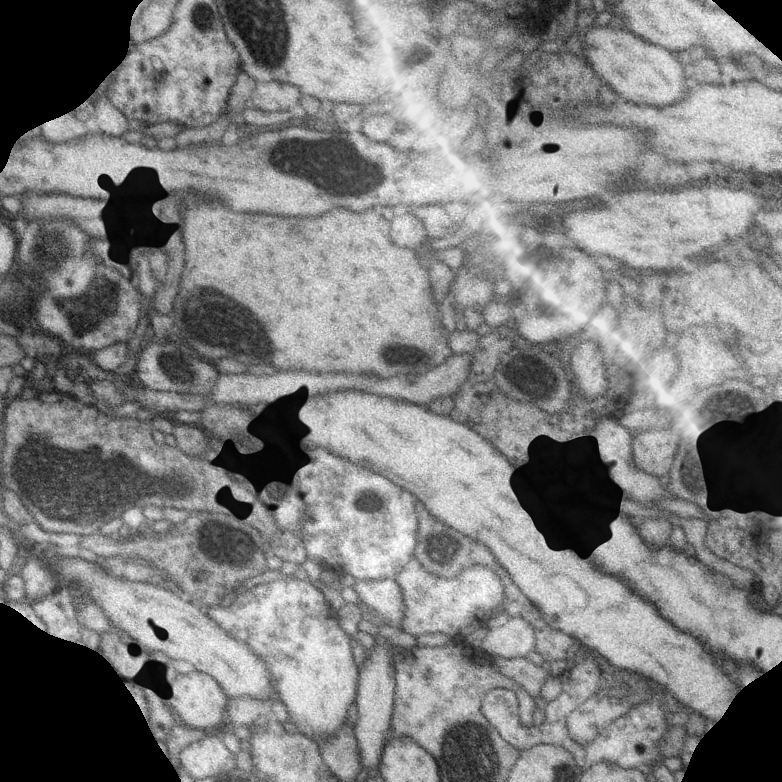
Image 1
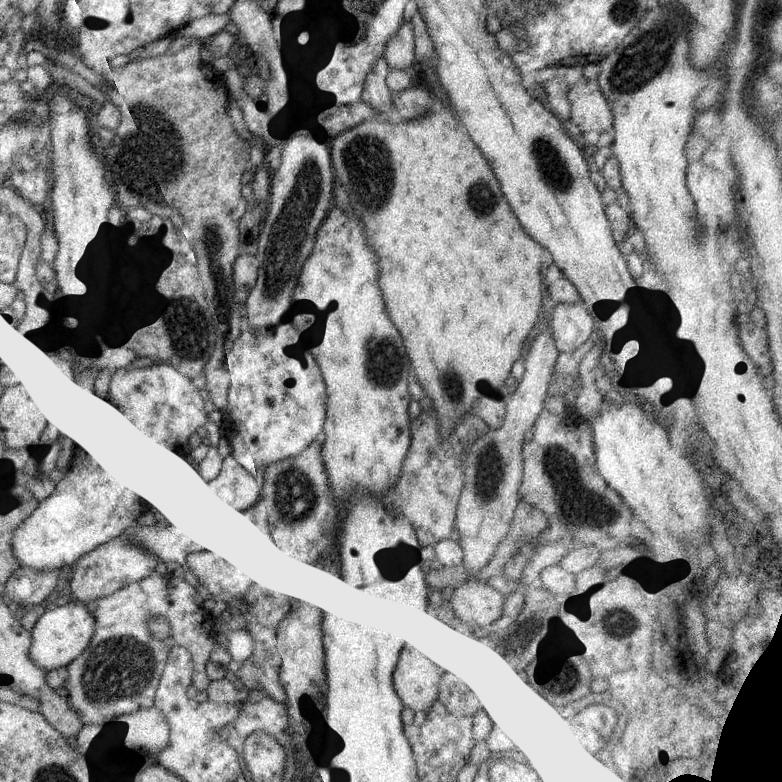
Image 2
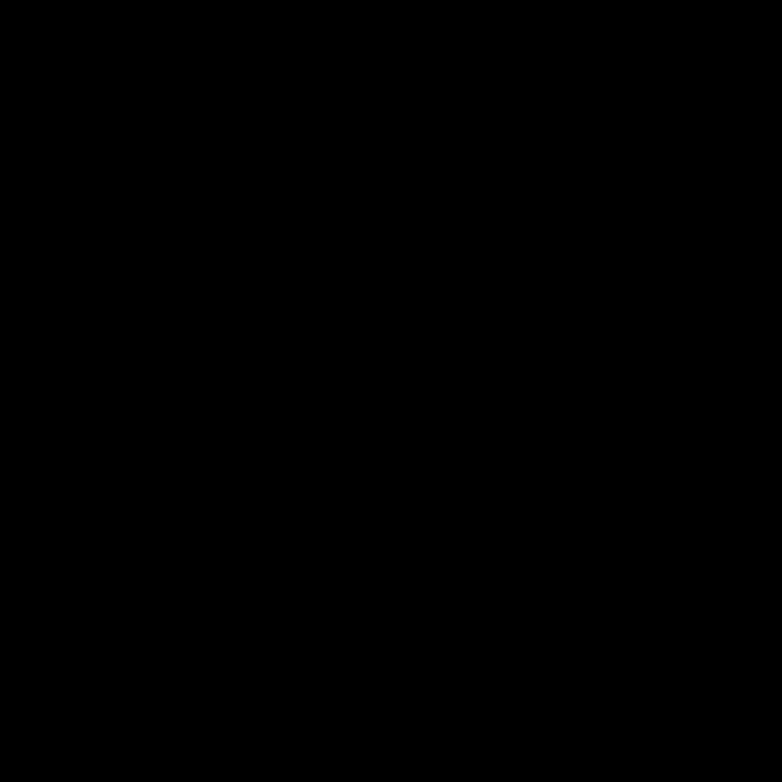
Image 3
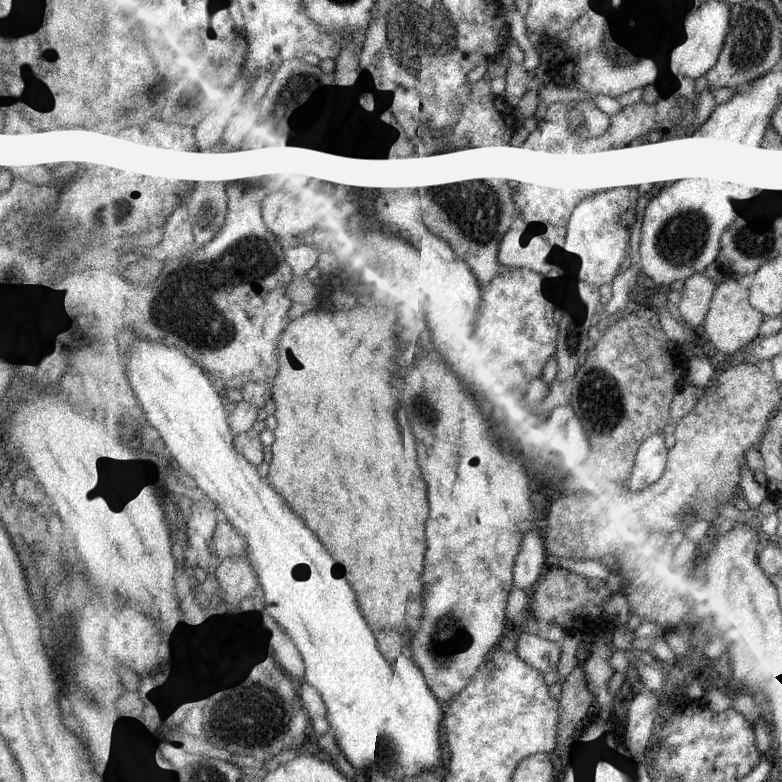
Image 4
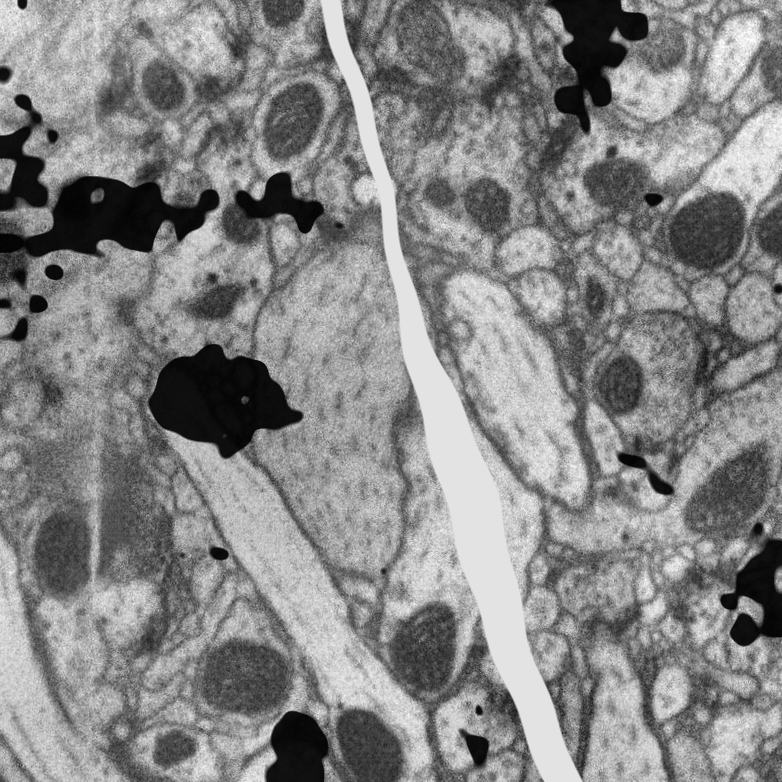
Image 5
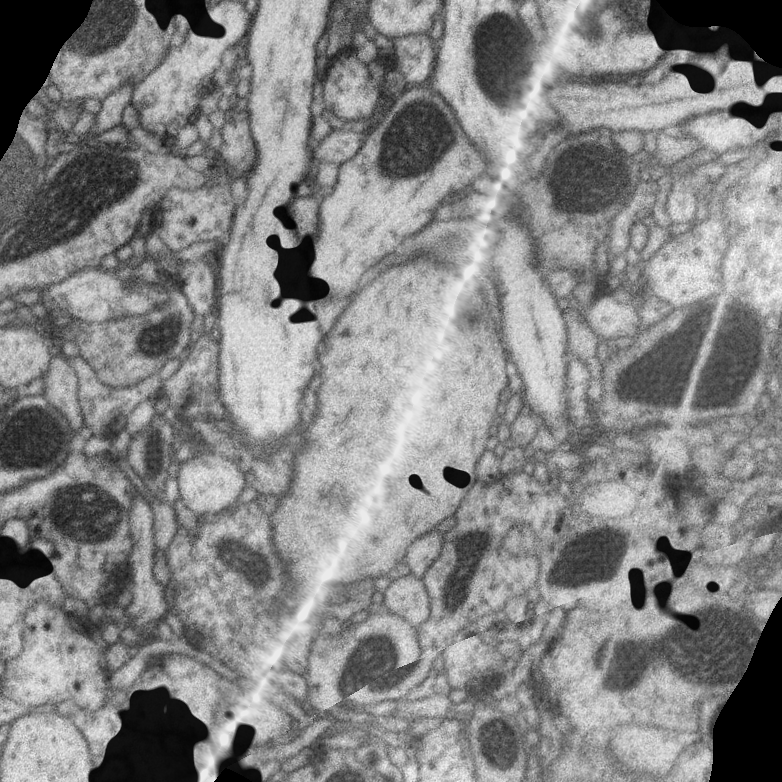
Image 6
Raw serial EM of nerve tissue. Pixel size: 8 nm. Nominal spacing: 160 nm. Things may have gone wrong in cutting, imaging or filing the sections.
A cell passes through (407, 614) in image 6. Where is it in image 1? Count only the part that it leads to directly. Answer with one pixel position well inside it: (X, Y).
(652, 453)

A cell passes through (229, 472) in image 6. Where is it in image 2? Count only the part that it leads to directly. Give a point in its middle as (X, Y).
(233, 490)

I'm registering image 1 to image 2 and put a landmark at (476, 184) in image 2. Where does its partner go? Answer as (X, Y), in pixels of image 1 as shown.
(284, 236)

